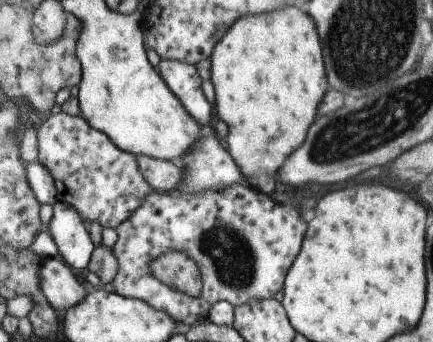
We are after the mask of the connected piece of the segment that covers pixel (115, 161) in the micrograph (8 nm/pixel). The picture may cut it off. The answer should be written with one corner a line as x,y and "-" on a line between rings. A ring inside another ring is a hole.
60,112
45,119
37,129
37,150
35,162
49,170
55,184
63,184
63,201
71,205
82,220
97,222
102,228
115,229
141,206
147,194
154,192
143,180
136,156
119,150
80,115

